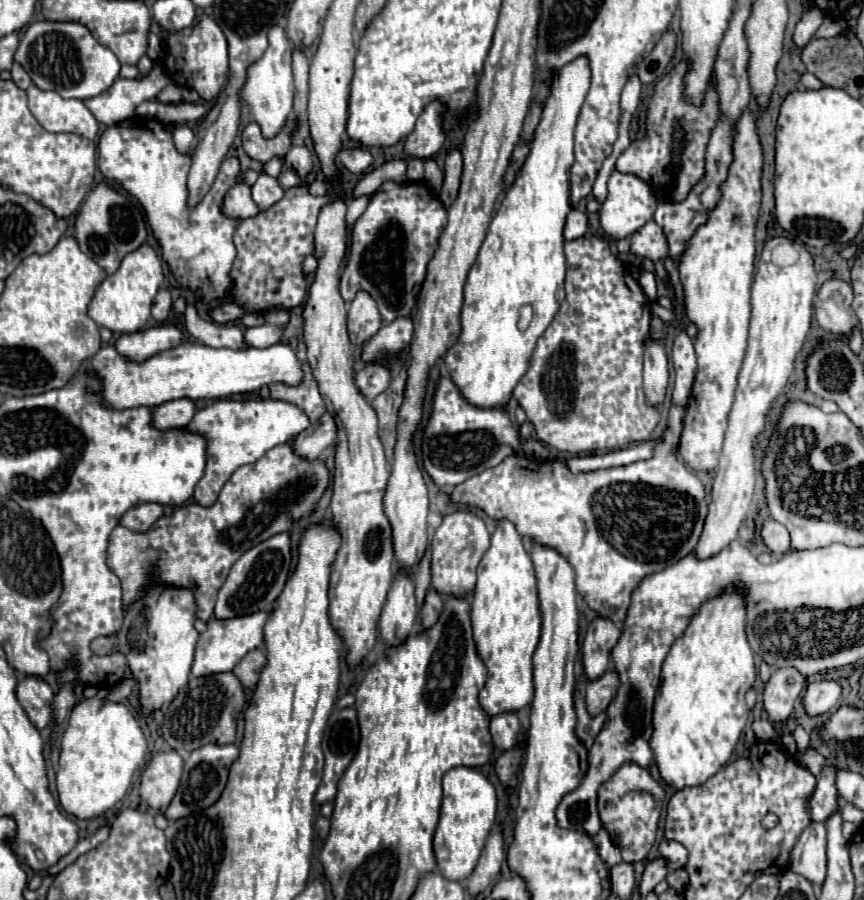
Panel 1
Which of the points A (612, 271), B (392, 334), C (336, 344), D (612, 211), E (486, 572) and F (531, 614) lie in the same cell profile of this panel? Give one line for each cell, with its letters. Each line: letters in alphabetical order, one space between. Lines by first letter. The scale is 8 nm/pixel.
A
B
C
D
E F

